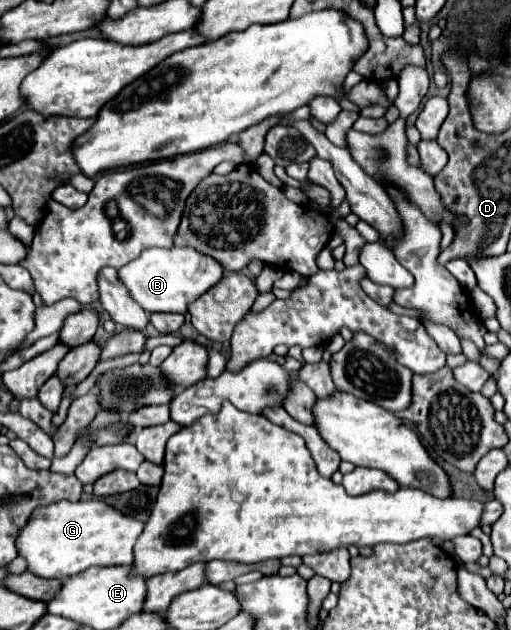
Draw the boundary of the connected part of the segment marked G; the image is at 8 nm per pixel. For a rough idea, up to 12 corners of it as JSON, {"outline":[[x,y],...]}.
{"outline":[[103,500],[37,508],[29,570],[69,578],[133,564],[145,522]]}

